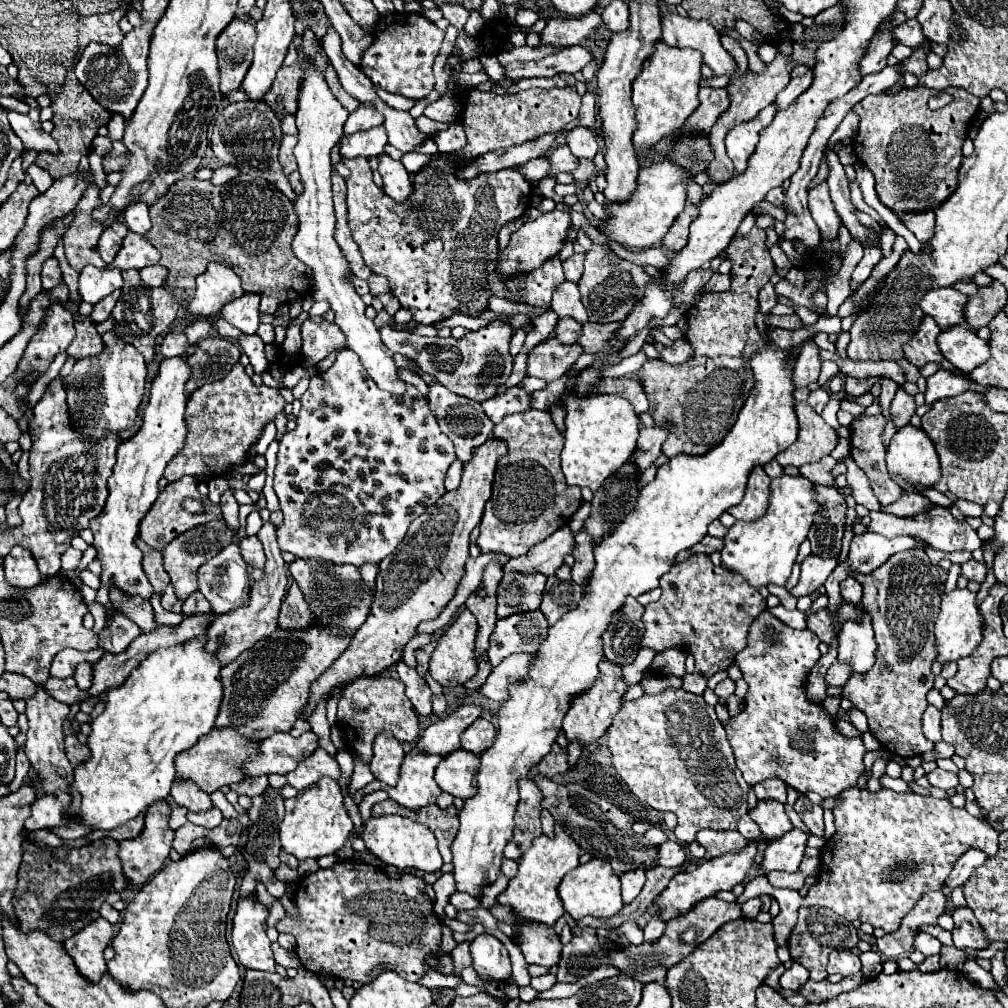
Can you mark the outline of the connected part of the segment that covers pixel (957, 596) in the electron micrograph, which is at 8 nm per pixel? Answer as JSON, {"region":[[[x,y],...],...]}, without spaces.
{"region":[[[955,588],[951,594],[943,596],[941,612],[935,622],[935,650],[937,650],[935,662],[939,664],[957,662],[959,658],[971,656],[979,644],[981,644],[981,620],[975,606],[975,594],[969,592],[967,588],[965,590]]]}

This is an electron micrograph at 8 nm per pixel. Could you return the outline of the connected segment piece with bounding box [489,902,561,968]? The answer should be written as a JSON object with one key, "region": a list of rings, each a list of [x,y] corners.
{"region":[[[495,902],[489,908],[489,912],[499,922],[515,928],[515,936],[517,936],[515,942],[521,948],[521,952],[529,964],[541,964],[545,968],[557,966],[559,954],[561,954],[561,944],[559,944],[559,938],[553,928],[549,928],[547,924],[533,922],[533,920],[521,920],[521,916],[517,916],[513,912],[513,908],[509,908],[507,904]]]}

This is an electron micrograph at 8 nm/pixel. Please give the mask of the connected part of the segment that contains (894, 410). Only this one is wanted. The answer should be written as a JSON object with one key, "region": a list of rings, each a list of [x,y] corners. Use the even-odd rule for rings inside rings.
{"region":[[[897,390],[895,398],[893,398],[893,402],[891,402],[891,408],[889,408],[891,420],[895,422],[895,428],[897,428],[897,430],[909,424],[911,416],[915,414],[915,408],[917,408],[917,406],[915,406],[913,396],[905,394],[903,390]]]}

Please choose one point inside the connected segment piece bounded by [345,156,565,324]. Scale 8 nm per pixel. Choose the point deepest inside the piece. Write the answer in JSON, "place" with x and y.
{"place":[466,215]}

